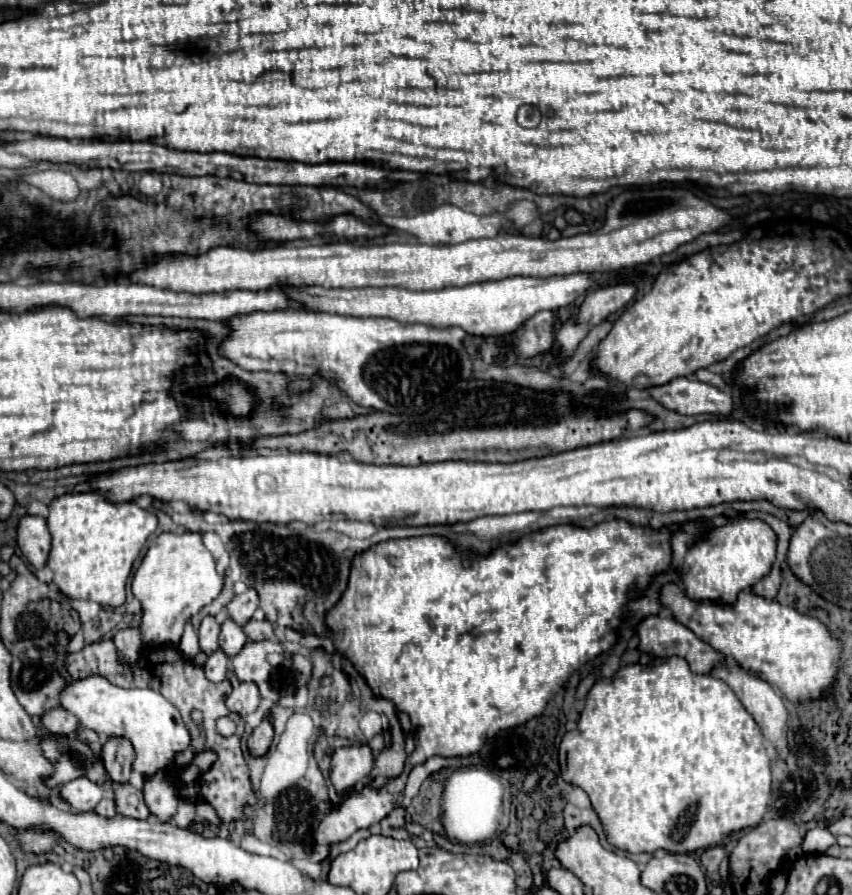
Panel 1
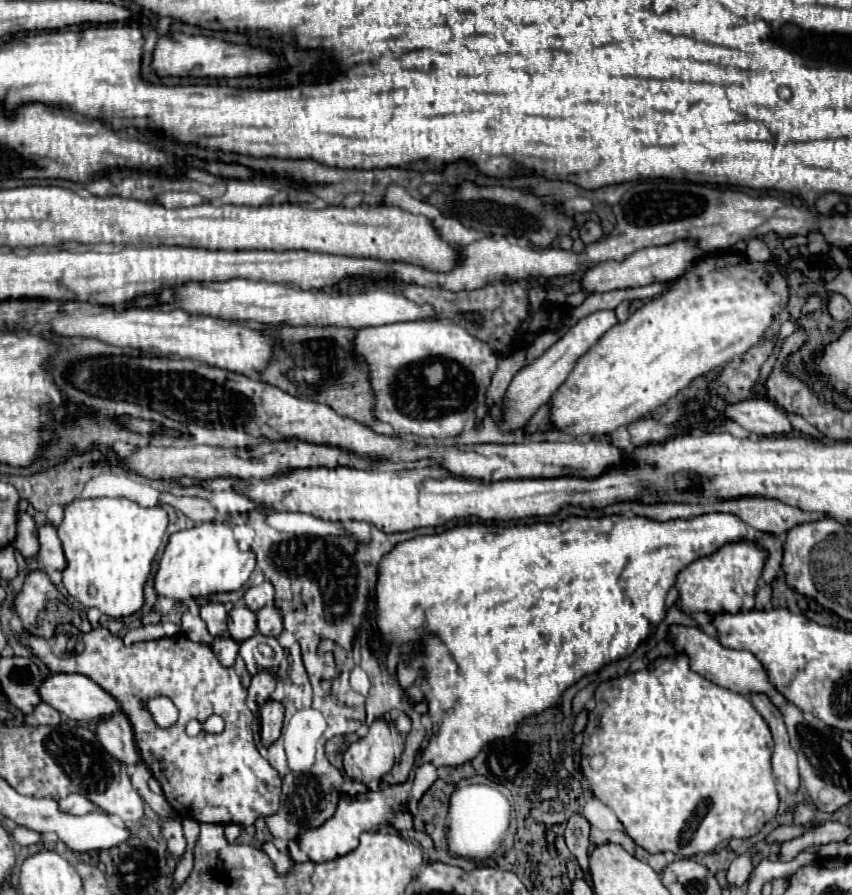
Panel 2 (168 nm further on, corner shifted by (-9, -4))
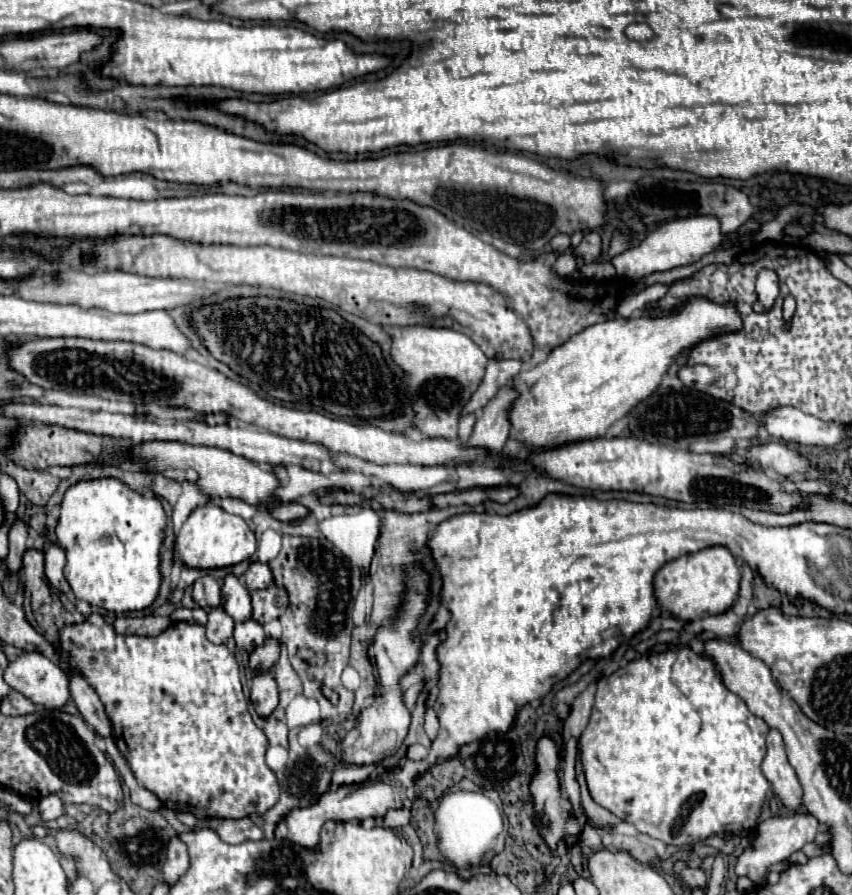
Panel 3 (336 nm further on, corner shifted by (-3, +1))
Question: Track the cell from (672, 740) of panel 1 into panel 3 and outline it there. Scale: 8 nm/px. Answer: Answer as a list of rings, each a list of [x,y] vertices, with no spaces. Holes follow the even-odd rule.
[[[677,646],[677,648],[671,648],[671,650],[661,652],[661,654],[641,656],[637,660],[629,662],[627,666],[619,668],[617,672],[603,676],[597,682],[593,712],[591,712],[587,728],[583,730],[583,734],[579,738],[579,754],[581,754],[581,764],[585,770],[589,792],[599,806],[607,808],[617,818],[633,824],[639,832],[643,832],[651,838],[663,840],[669,846],[689,846],[689,844],[707,840],[709,836],[715,836],[719,832],[723,832],[723,834],[731,832],[737,836],[747,836],[757,826],[757,820],[761,816],[761,808],[765,804],[765,796],[769,790],[769,782],[761,772],[761,760],[765,758],[767,732],[769,732],[769,726],[765,724],[765,720],[753,716],[749,712],[747,704],[737,694],[729,692],[723,686],[719,672],[709,658],[695,654],[689,646]]]

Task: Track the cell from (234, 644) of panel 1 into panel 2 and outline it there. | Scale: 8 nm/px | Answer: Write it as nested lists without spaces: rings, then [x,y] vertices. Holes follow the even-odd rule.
[[[233,607],[229,611],[229,635],[235,637],[235,641],[245,641],[247,637],[253,637],[257,633],[257,617],[249,607]]]

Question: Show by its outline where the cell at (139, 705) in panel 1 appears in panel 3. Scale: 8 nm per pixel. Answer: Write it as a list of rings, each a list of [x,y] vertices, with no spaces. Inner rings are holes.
[[[27,652],[11,660],[5,682],[45,708],[63,708],[69,696],[69,674],[39,652]]]

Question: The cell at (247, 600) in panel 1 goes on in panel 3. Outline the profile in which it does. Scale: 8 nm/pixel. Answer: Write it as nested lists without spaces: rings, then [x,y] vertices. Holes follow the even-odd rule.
[[[253,562],[249,566],[249,570],[245,572],[245,586],[247,590],[261,590],[267,588],[269,584],[273,584],[273,576],[267,564],[261,562]]]

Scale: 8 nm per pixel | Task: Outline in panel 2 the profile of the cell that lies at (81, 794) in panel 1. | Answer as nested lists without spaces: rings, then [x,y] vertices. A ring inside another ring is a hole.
[[[67,795],[65,799],[59,801],[59,809],[63,813],[69,813],[69,815],[87,815],[89,811],[99,811],[97,805],[91,805],[91,801],[87,801],[85,797],[79,797],[79,795]]]

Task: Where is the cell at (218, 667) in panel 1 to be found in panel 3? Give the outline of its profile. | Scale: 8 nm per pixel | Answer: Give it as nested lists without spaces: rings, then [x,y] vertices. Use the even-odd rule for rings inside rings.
[[[215,608],[209,612],[209,622],[207,622],[207,638],[213,644],[227,644],[227,640],[233,636],[233,618],[223,610]]]

